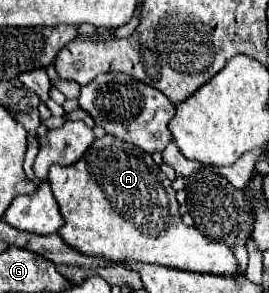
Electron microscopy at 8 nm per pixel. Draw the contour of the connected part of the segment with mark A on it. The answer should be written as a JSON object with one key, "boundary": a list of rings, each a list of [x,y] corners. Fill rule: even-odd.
{"boundary":[[[104,136],[100,140],[94,140],[92,146],[88,148],[88,152],[74,164],[70,166],[52,166],[50,168],[50,174],[48,174],[48,182],[52,186],[52,194],[60,206],[60,214],[64,218],[64,226],[58,230],[60,238],[74,250],[78,250],[80,254],[84,256],[98,256],[98,258],[106,258],[106,260],[112,260],[112,262],[124,262],[124,260],[130,260],[130,262],[140,262],[140,264],[160,264],[160,266],[168,266],[168,268],[178,268],[178,270],[188,270],[188,272],[208,272],[208,274],[234,274],[238,272],[238,262],[232,254],[232,250],[226,246],[226,244],[218,244],[218,242],[208,242],[198,230],[194,228],[188,228],[180,214],[178,214],[178,202],[176,202],[176,192],[172,190],[172,182],[162,174],[160,166],[154,164],[152,156],[142,152],[140,148],[128,144],[128,142],[122,142],[114,136]]]}

